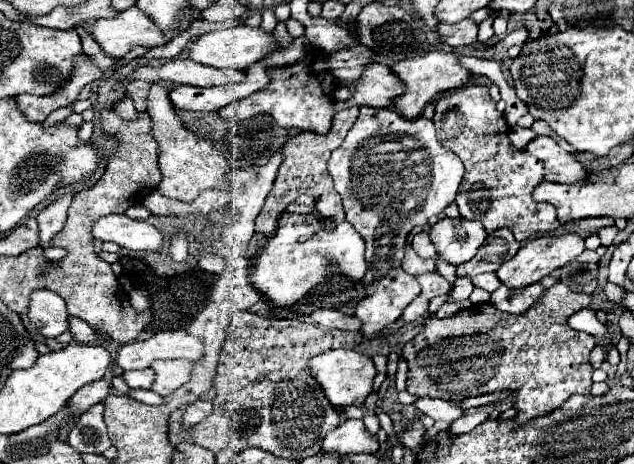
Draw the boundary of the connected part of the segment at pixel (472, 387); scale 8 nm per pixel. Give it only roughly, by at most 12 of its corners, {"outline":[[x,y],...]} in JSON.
{"outline":[[556,283],[524,315],[476,305],[408,341],[406,391],[508,387],[514,419],[590,393],[592,295]]}

